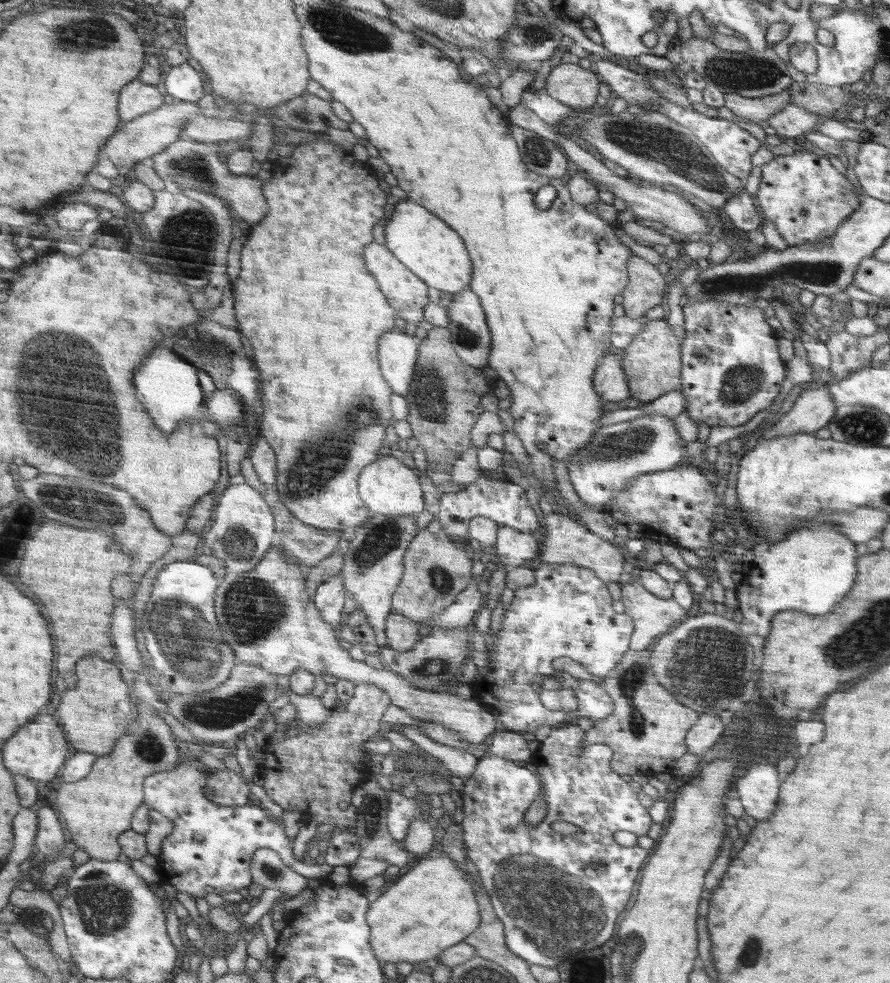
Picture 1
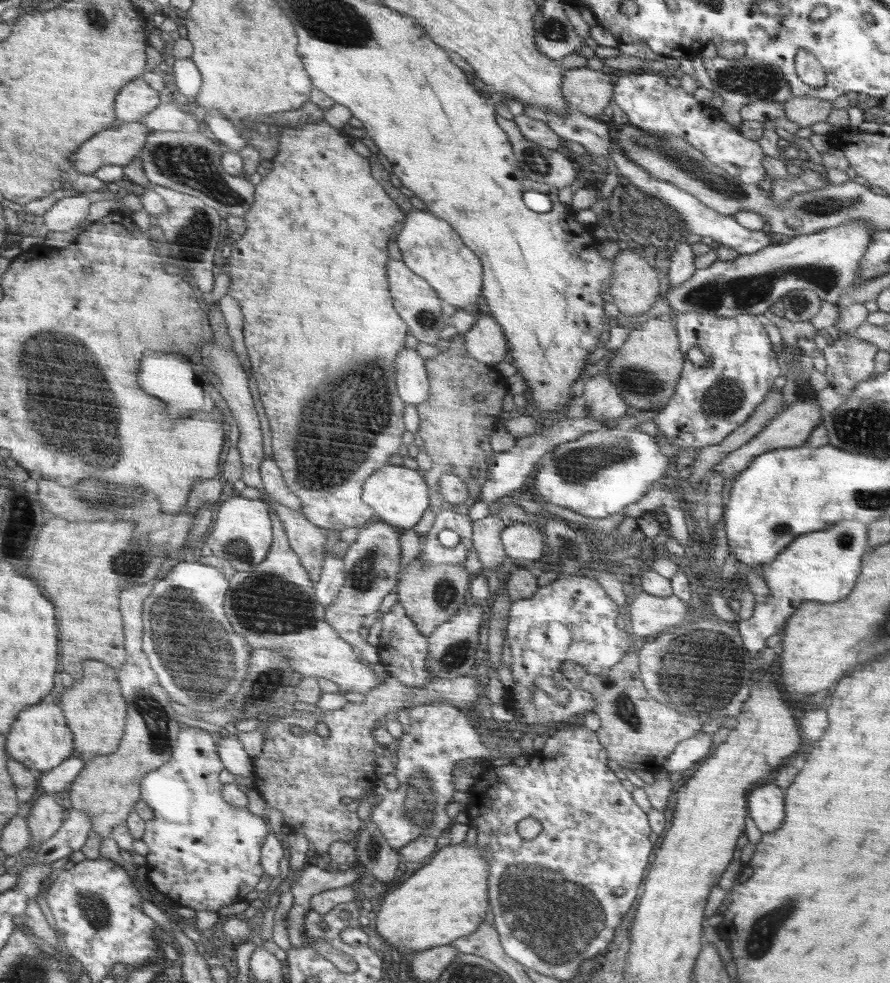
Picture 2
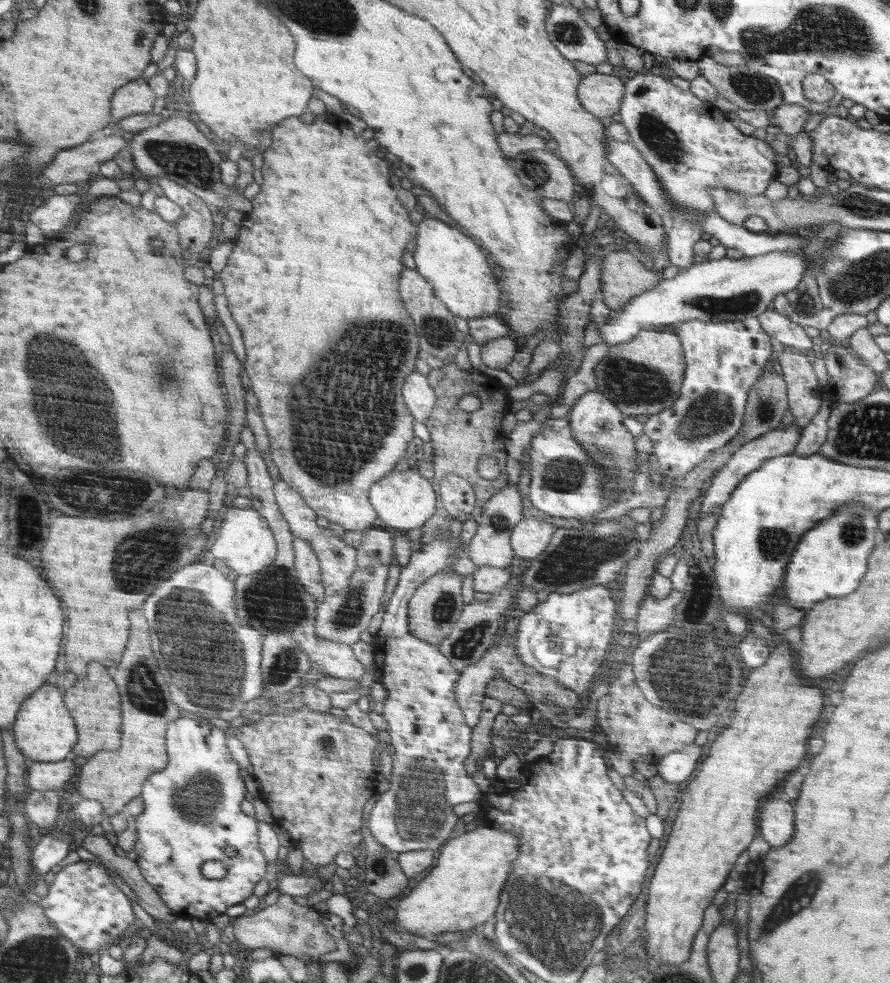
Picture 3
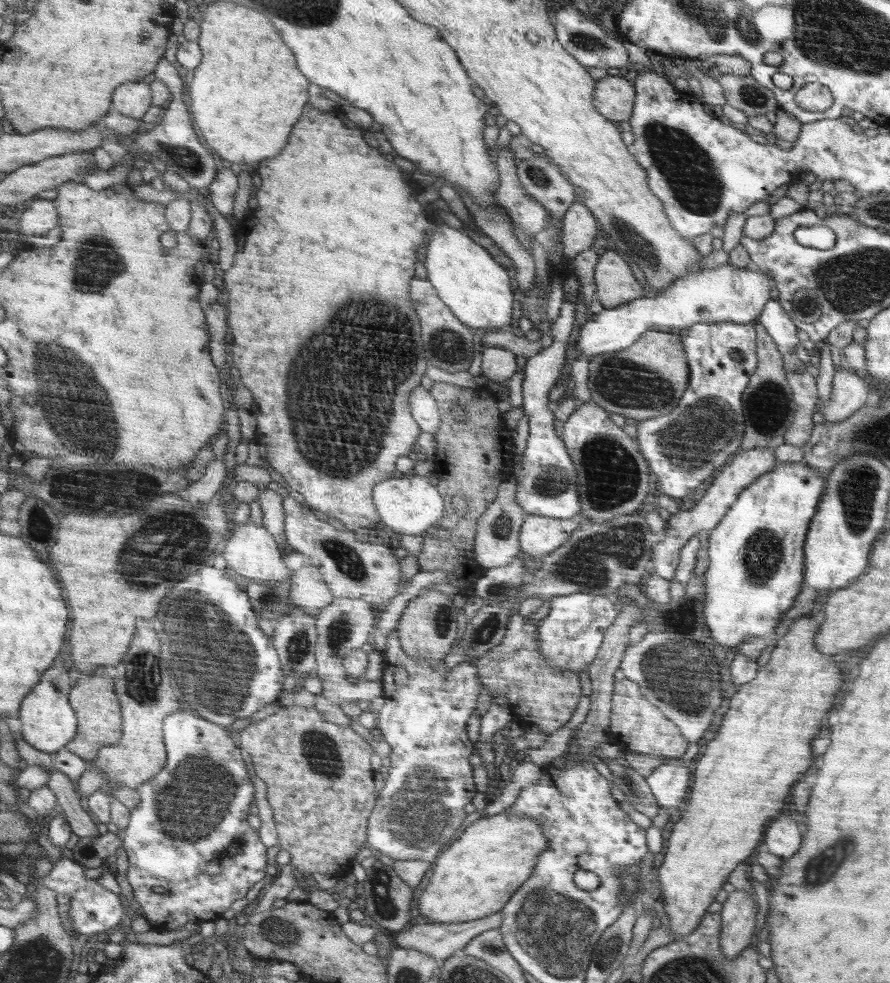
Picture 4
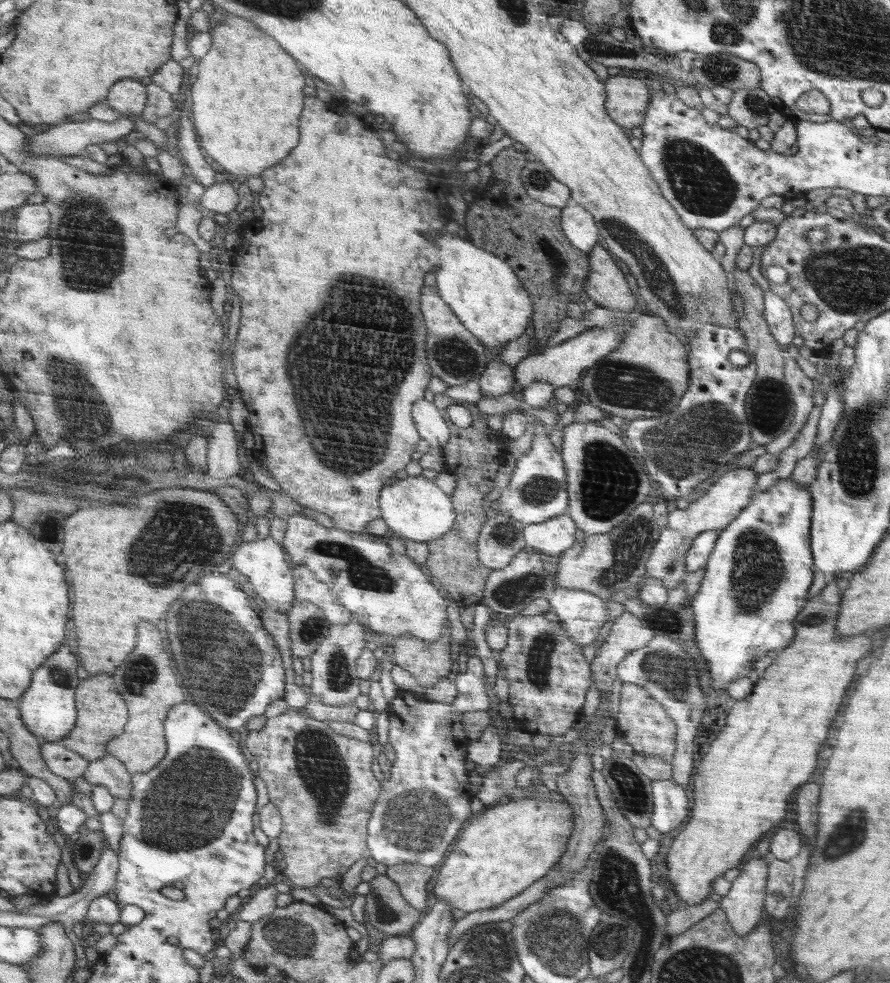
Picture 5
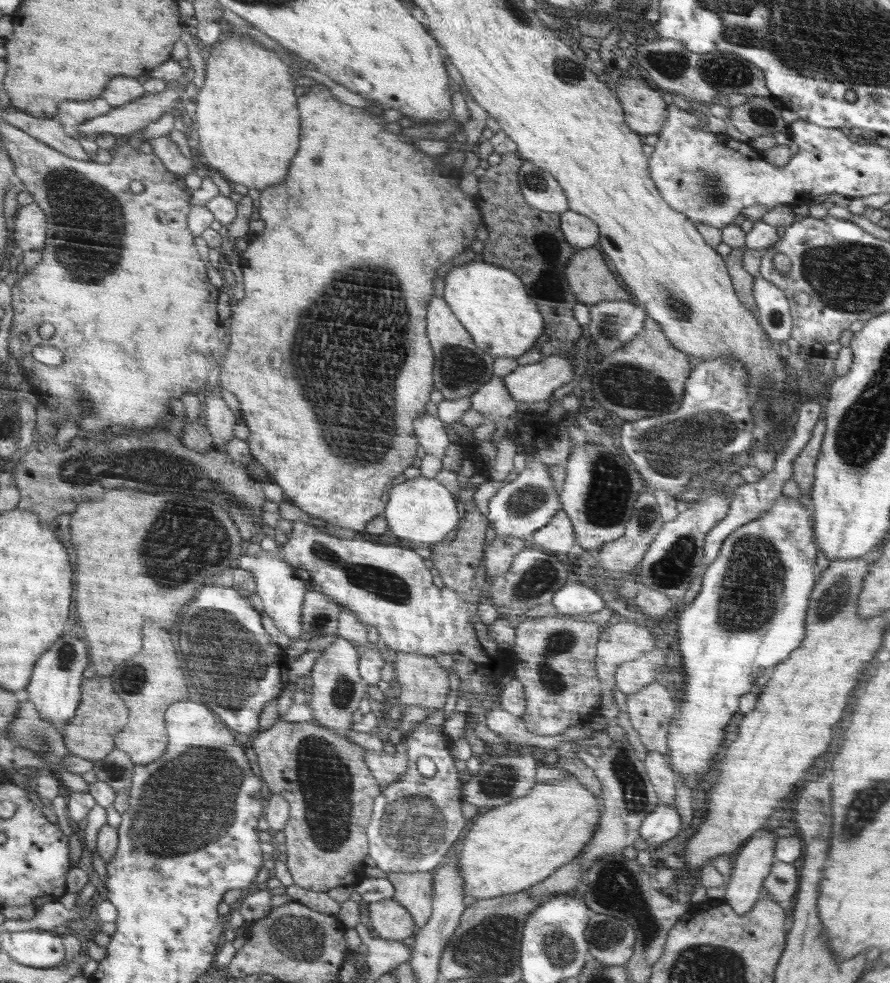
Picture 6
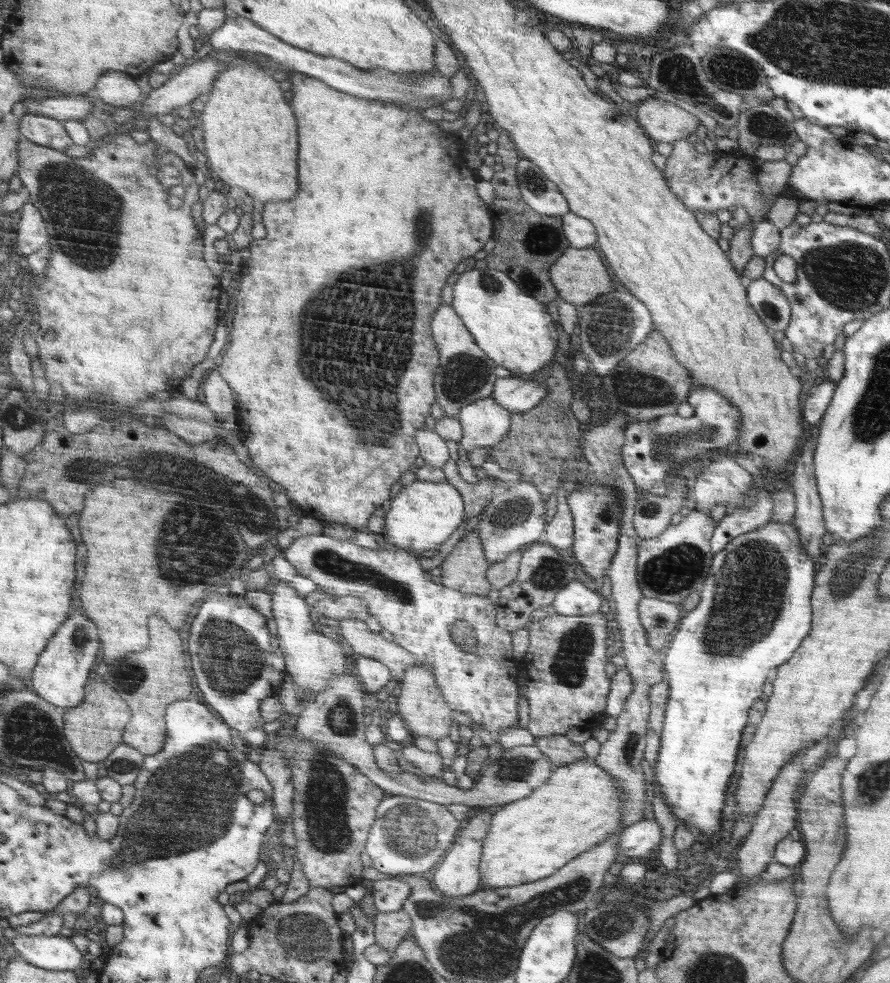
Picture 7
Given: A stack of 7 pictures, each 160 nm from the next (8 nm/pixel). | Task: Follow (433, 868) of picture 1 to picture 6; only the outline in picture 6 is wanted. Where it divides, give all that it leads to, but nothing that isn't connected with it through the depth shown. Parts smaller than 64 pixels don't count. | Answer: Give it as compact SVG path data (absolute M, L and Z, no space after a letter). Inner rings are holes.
M571 776L537 784L526 796L484 812L476 822L470 823L470 830L458 845L459 871L465 880L466 900L494 898L530 889L579 856L600 823L601 801L592 790Z

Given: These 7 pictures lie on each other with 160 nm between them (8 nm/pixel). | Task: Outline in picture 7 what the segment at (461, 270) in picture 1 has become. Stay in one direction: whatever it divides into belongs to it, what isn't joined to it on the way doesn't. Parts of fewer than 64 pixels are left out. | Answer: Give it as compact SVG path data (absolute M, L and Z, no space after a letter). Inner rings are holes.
M484 268L484 270L470 270L460 274L460 278L454 284L454 300L452 306L467 329L475 337L475 342L483 349L496 365L507 368L511 374L518 374L531 377L534 373L539 372L546 365L552 365L554 354L556 354L556 328L552 324L550 314L546 312L544 304L532 295L518 288L516 282L512 282L504 272Z

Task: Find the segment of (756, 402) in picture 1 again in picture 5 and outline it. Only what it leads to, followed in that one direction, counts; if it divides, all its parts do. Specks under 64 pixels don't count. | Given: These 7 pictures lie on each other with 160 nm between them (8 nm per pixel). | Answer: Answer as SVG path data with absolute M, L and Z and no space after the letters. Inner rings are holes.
M705 324L699 329L699 334L690 338L692 346L692 386L688 386L688 394L684 394L680 406L672 410L672 414L666 414L664 424L656 422L656 418L637 418L627 422L623 427L625 436L629 438L631 447L644 459L648 474L658 485L659 492L670 492L670 496L686 496L693 492L692 488L706 480L718 466L729 464L730 460L746 452L752 444L750 440L750 426L746 422L744 414L744 398L753 385L757 373L757 365L754 363L756 340L746 338L744 331L739 328L724 328L714 324ZM732 350L742 350L750 362L742 368L736 368L728 361L728 355Z

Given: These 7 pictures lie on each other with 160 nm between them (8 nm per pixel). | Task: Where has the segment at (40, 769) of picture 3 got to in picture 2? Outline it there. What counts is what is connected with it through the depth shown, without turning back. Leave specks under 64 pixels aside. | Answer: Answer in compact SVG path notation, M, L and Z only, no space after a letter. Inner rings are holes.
M88 754L74 755L55 769L44 772L44 775L41 777L41 786L50 795L54 794L54 792L66 794L73 782L87 767L89 759L90 755Z

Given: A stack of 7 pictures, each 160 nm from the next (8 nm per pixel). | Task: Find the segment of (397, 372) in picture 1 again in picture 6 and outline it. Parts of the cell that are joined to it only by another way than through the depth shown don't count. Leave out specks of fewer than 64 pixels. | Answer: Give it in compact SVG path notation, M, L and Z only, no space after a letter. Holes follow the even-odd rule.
M423 414L418 420L414 422L416 434L419 434L420 446L424 452L436 458L444 458L444 452L450 444L448 434L444 430L443 419L437 415Z

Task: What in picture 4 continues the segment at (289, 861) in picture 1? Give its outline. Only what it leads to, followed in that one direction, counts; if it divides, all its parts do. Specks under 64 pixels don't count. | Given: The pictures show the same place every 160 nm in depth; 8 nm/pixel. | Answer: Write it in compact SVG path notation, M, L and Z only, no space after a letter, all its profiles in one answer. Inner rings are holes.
M185 708L182 712L170 714L168 722L163 722L163 741L166 743L167 764L150 781L135 788L140 802L130 811L128 826L123 830L123 848L128 856L126 878L152 929L196 926L202 921L214 920L212 916L222 914L232 902L244 898L246 892L266 876L266 848L259 833L246 822L254 800L254 786L235 734ZM229 846L237 848L234 855L226 855ZM214 859L218 859L221 869L217 875L210 876L203 868ZM154 886L165 888L167 892L156 893L152 891Z

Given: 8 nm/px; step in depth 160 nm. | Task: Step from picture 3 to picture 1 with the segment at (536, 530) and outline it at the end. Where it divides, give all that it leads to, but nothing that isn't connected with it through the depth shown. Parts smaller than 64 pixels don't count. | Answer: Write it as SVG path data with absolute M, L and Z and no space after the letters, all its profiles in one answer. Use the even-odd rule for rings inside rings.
M503 525L497 530L495 547L498 563L508 571L523 567L541 552L539 535Z

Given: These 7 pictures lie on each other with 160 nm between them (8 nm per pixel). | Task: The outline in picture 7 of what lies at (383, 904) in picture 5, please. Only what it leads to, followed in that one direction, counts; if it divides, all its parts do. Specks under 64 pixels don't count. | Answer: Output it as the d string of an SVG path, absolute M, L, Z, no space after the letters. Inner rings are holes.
M402 909L396 912L379 912L373 920L375 924L375 942L392 955L395 948L410 936L412 919Z

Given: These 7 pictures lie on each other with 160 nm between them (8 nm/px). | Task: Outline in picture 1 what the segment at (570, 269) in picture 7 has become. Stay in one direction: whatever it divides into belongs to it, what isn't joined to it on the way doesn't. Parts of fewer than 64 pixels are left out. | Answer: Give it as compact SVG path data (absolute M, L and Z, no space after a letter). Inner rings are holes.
M632 255L627 262L630 280L621 294L619 302L628 318L636 320L644 316L646 310L662 304L662 296L666 290L666 280L662 274L644 258Z

